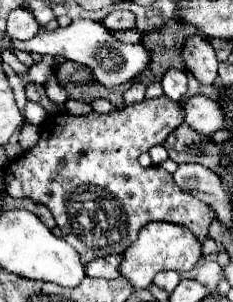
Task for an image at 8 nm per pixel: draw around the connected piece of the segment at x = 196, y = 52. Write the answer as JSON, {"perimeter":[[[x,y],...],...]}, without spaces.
{"perimeter":[[[191,36],[185,44],[183,54],[187,70],[203,84],[213,84],[217,78],[217,56],[213,46],[207,40],[201,40],[199,36]]]}

